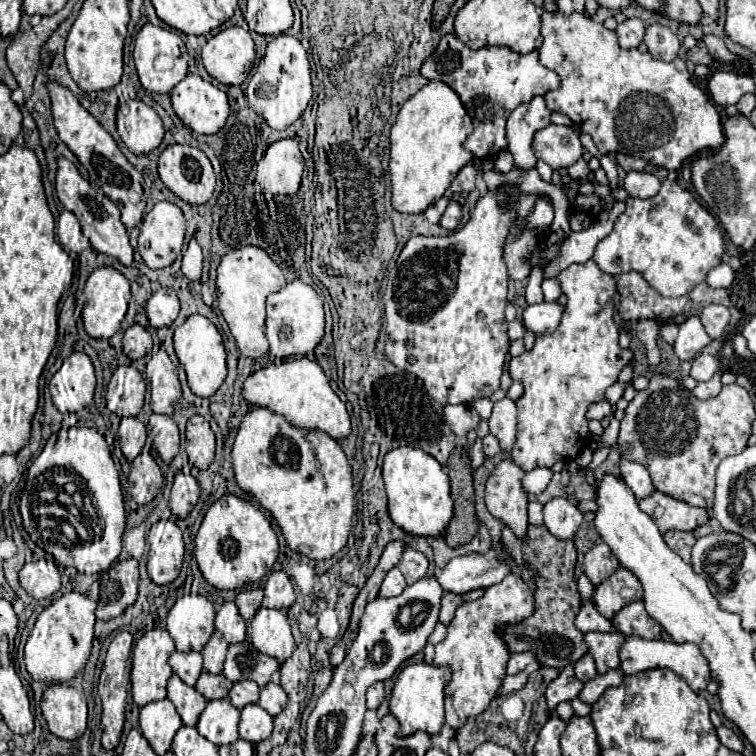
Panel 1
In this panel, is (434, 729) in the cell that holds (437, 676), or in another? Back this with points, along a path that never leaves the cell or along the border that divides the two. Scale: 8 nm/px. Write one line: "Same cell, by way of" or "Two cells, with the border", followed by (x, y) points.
Same cell, by way of (426, 703)

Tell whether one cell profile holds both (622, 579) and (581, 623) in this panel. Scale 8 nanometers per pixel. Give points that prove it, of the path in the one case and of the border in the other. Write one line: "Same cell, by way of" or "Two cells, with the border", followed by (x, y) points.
Two cells, with the border (591, 599), (595, 603), (595, 606), (598, 608), (598, 611), (600, 611), (602, 615), (605, 615), (606, 619), (611, 620)

